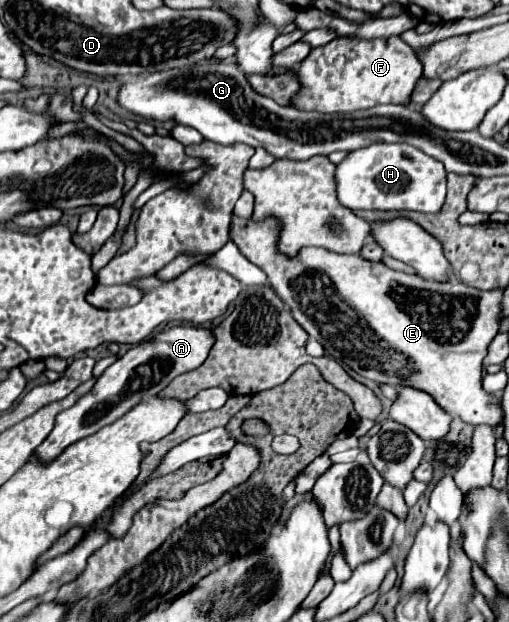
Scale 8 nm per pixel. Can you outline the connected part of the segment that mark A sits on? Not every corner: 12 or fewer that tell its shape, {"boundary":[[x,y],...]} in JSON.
{"boundary":[[171,326],[137,344],[95,390],[57,416],[35,450],[55,460],[175,376],[199,368],[215,336]]}

